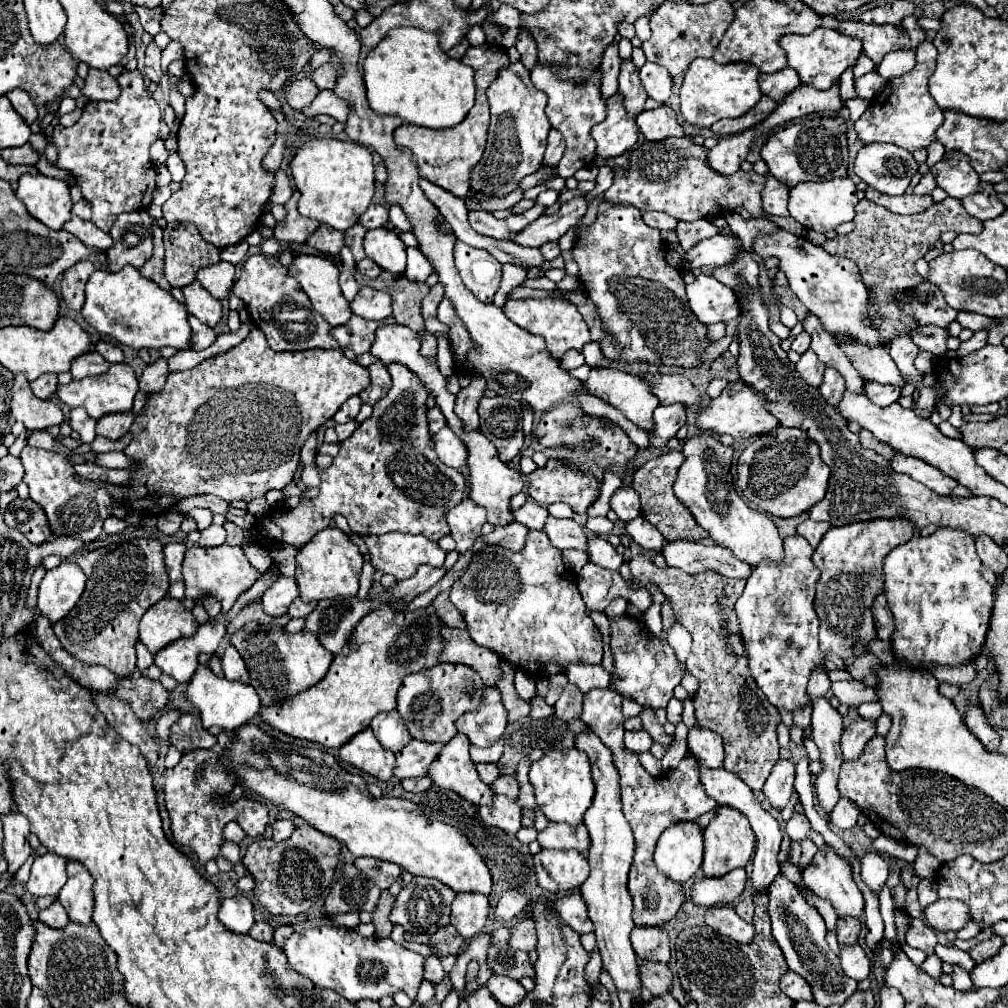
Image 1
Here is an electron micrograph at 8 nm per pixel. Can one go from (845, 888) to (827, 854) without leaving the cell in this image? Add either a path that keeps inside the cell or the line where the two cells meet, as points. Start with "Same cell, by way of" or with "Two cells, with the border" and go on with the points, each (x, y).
Same cell, by way of (835, 871)

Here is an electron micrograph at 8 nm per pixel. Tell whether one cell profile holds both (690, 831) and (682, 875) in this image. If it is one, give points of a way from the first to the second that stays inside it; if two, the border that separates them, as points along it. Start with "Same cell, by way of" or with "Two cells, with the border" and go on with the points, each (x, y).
Same cell, by way of (681, 853)

